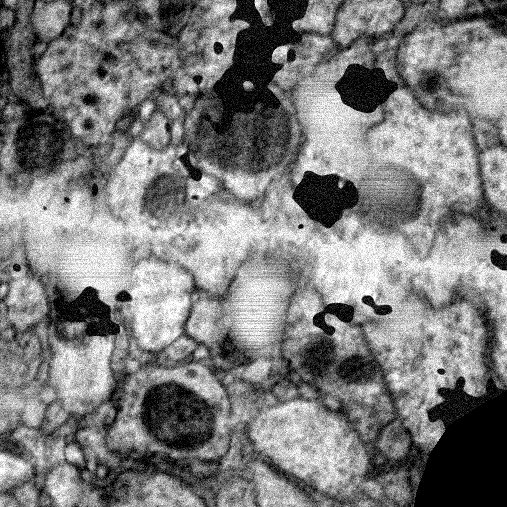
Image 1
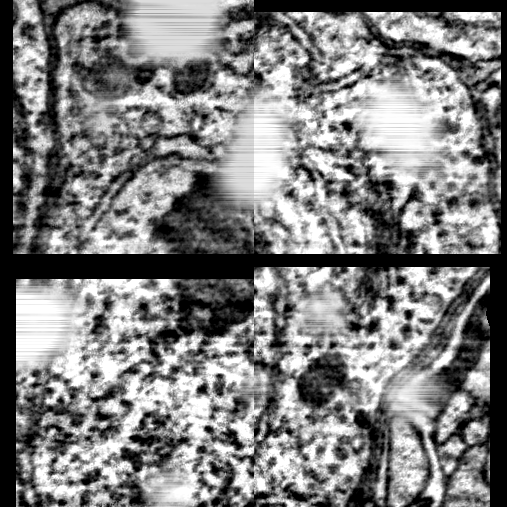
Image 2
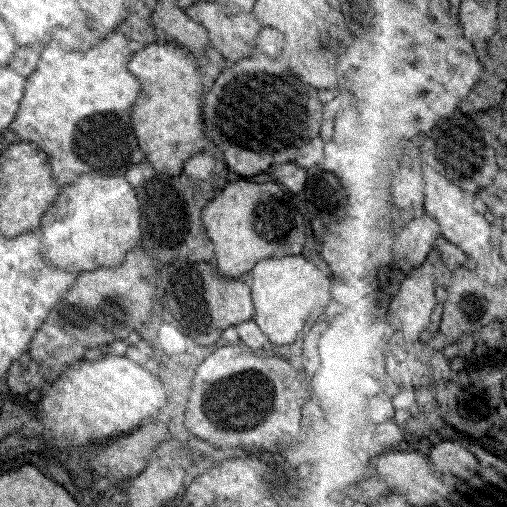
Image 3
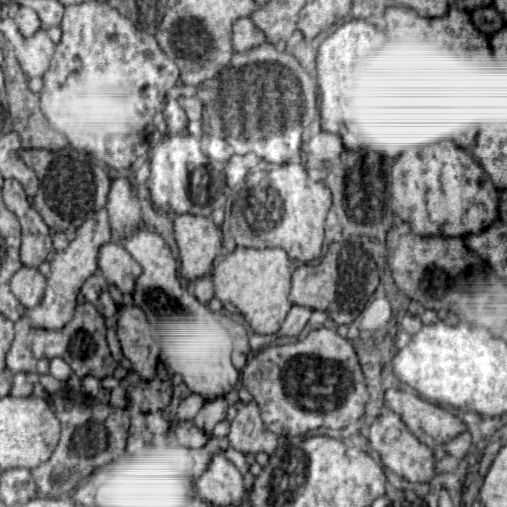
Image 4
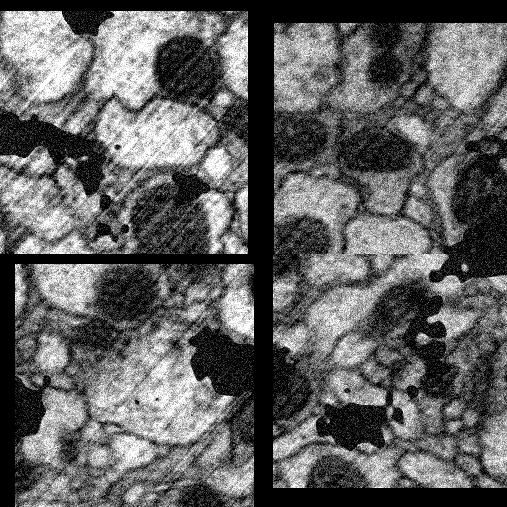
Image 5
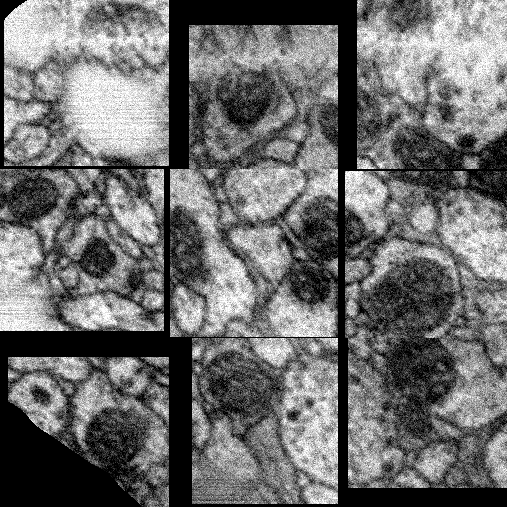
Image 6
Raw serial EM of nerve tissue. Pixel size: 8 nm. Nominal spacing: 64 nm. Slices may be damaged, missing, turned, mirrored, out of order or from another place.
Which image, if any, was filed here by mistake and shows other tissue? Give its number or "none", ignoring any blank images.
2

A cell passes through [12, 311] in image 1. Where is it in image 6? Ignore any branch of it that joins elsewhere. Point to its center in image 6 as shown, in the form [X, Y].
[136, 219]

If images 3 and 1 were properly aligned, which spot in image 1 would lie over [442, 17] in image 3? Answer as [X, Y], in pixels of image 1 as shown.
[87, 21]

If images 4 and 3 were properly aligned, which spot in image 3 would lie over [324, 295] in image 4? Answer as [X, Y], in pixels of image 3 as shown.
[220, 314]

